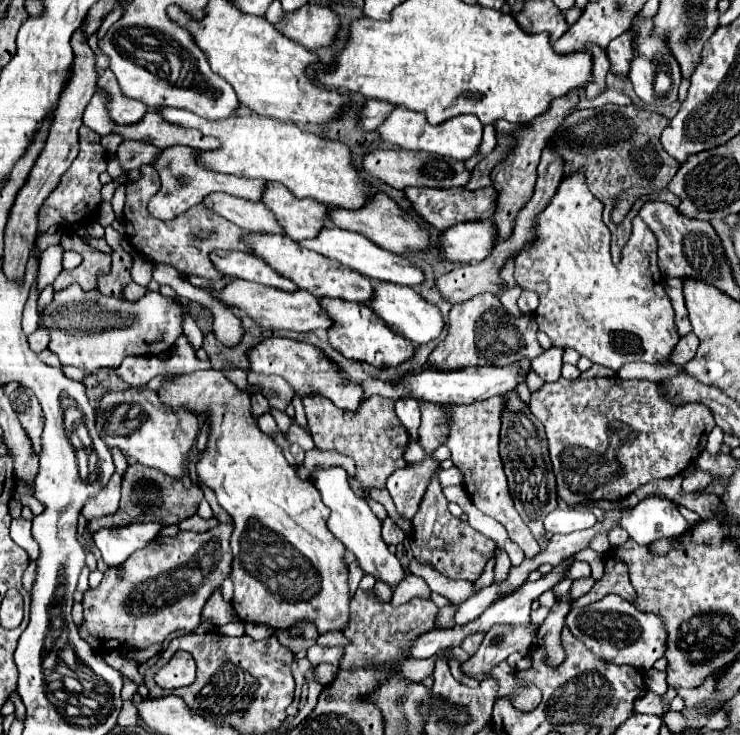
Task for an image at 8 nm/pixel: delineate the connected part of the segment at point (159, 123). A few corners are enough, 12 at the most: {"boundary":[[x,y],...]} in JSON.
{"boundary":[[149,111],[141,123],[115,125],[125,139],[159,149],[187,145],[219,149],[219,139],[195,129],[175,127]]}

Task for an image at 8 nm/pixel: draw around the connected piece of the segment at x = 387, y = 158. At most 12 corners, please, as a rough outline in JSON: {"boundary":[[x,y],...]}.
{"boundary":[[377,149],[363,169],[395,189],[465,187],[473,169],[427,151]]}

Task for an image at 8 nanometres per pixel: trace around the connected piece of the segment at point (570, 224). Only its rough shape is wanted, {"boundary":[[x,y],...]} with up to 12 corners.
{"boundary":[[561,181],[515,259],[555,347],[617,371],[679,335],[641,217]]}

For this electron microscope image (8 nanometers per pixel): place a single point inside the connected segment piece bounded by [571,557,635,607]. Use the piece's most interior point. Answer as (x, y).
(615, 580)

